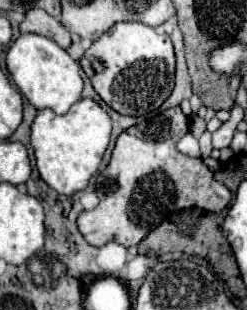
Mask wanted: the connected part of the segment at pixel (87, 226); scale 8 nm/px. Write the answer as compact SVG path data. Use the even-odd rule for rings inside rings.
M179 107L169 109L169 111L159 112L155 118L145 120L144 122L123 131L117 137L113 155L105 171L101 171L95 177L95 187L99 195L99 205L93 211L83 211L77 219L79 231L85 237L89 245L103 247L109 241L115 241L125 247L135 247L139 245L169 213L199 207L211 213L219 213L221 209L227 207L231 201L231 193L225 185L217 183L213 179L213 173L203 165L201 159L193 159L189 155L183 155L177 151L177 141L189 133L189 119L183 115Z

